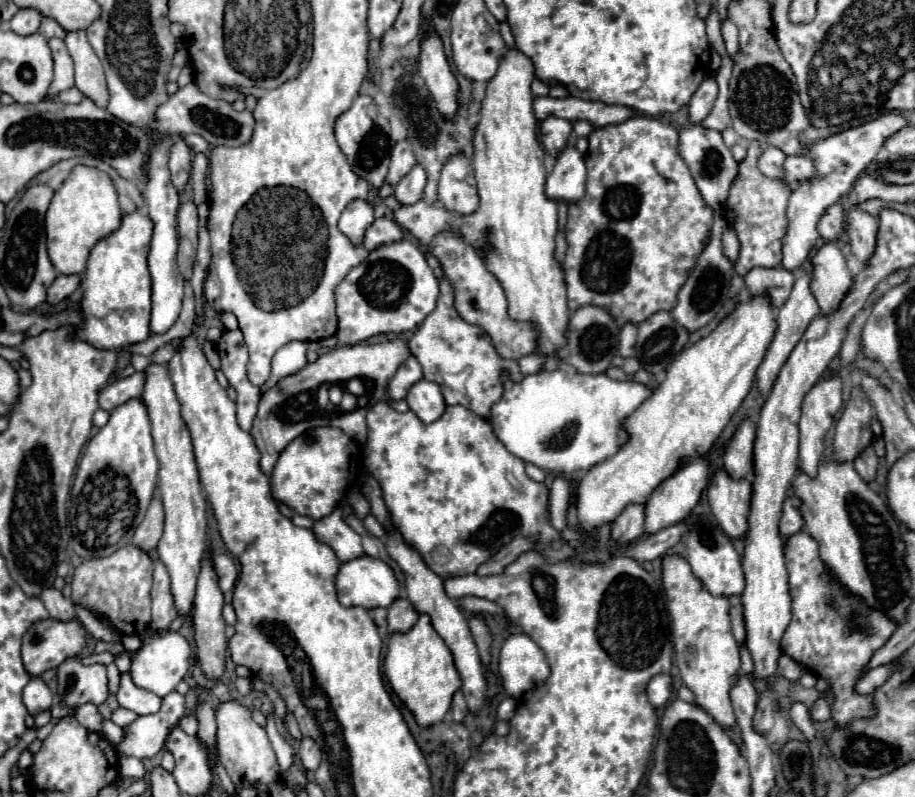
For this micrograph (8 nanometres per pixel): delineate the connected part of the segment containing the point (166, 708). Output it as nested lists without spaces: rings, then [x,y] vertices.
[[[170,692],[162,698],[162,708],[156,714],[140,716],[130,726],[124,728],[124,738],[116,746],[120,756],[136,756],[136,758],[152,758],[156,756],[174,724],[184,716],[184,696],[178,692]]]

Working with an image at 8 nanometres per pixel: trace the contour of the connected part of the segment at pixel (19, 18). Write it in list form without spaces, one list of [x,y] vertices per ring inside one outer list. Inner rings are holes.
[[[24,8],[24,10],[18,10],[16,16],[10,20],[10,30],[20,36],[30,36],[30,34],[38,32],[40,22],[42,22],[40,12]]]

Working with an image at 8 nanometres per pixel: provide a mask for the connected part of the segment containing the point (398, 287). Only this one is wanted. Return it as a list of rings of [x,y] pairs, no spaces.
[[[396,240],[374,248],[368,258],[354,266],[334,288],[338,332],[344,346],[360,344],[376,334],[402,334],[418,328],[436,308],[438,280],[426,262],[426,254],[410,240]]]

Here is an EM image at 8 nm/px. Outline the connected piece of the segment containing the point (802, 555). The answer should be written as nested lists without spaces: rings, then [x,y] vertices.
[[[800,530],[786,540],[784,556],[790,574],[792,620],[782,636],[782,652],[814,676],[828,680],[834,696],[832,720],[838,726],[876,716],[872,694],[856,694],[856,684],[866,674],[872,654],[890,640],[898,624],[882,610],[870,608],[860,596],[848,592],[836,580],[820,558],[818,542],[806,530]]]

